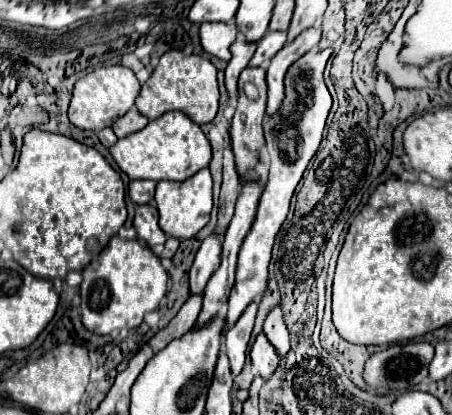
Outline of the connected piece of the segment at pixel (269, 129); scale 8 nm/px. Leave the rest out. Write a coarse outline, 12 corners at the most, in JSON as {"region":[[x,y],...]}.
{"region":[[331,48],[285,76],[285,104],[263,120],[271,158],[239,250],[223,334],[267,292],[275,236],[319,148]]}

